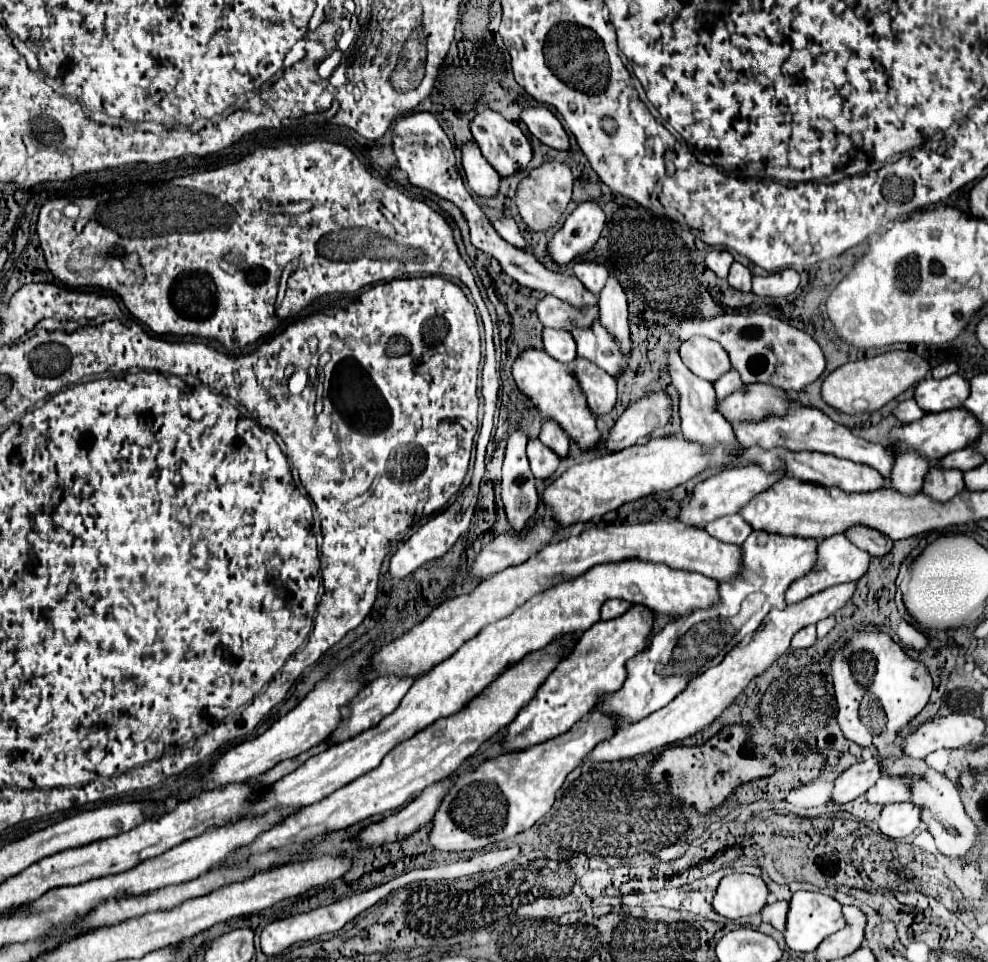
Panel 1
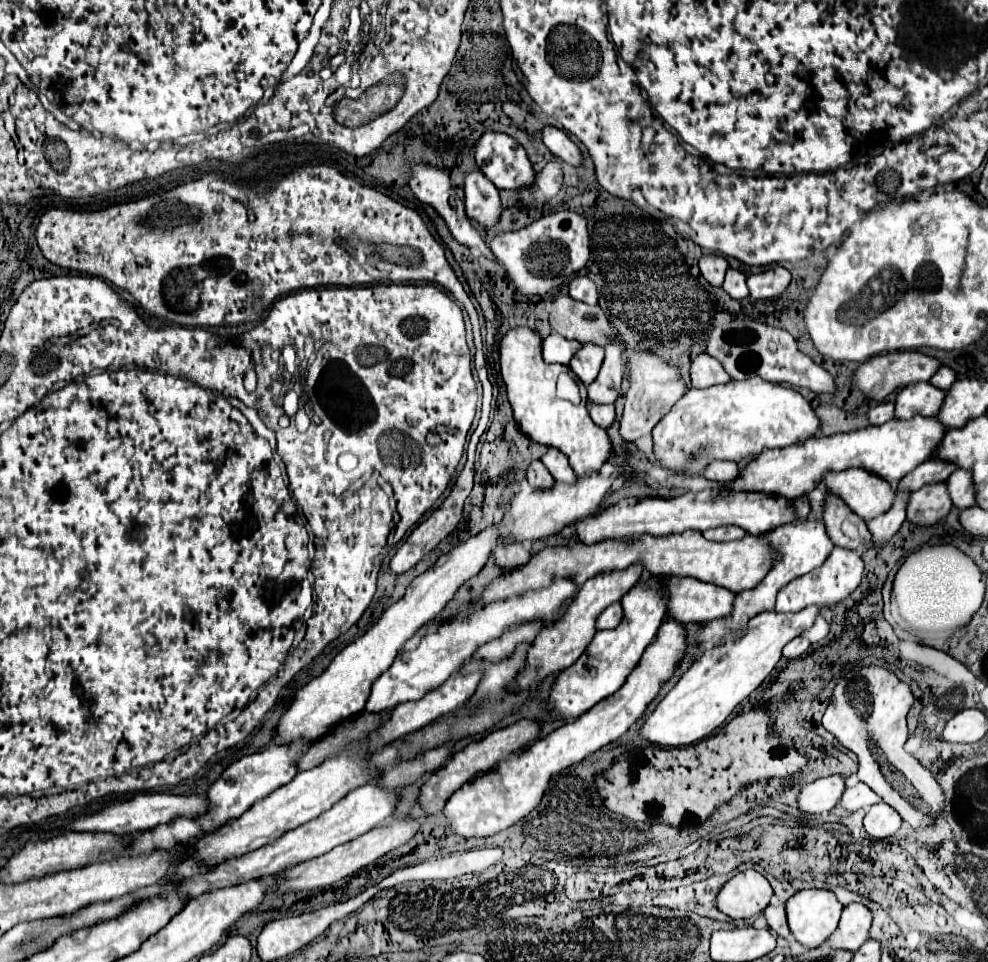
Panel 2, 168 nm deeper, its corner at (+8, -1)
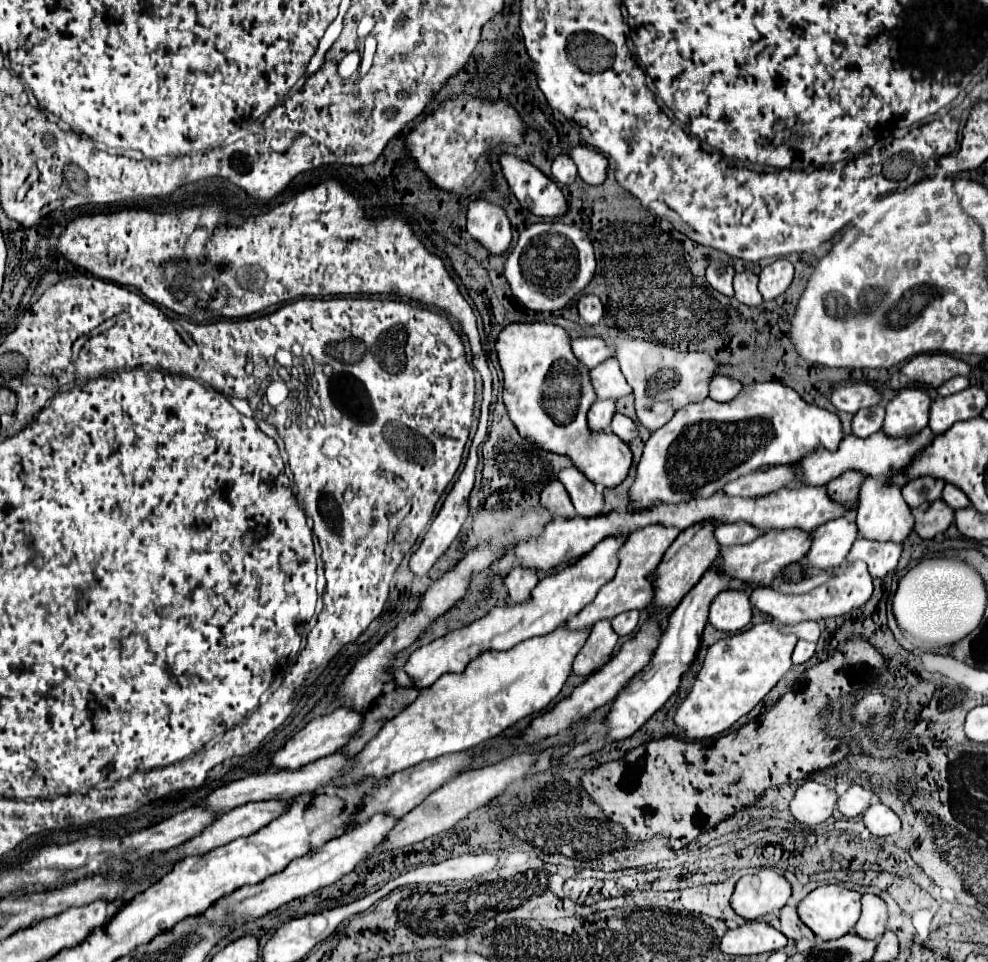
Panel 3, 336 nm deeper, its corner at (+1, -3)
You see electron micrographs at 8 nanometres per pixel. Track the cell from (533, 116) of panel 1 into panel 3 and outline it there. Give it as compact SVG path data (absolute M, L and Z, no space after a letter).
M575 146L569 156L579 168L579 176L587 184L601 184L607 174L607 158L601 152L595 152L587 146Z

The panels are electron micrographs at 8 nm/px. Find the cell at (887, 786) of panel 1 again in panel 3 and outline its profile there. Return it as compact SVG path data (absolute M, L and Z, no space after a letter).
M851 786L845 794L839 796L839 802L837 802L837 810L847 816L847 818L853 818L853 816L859 816L865 812L865 808L869 808L873 802L877 800L877 794L873 790L867 790L863 786Z

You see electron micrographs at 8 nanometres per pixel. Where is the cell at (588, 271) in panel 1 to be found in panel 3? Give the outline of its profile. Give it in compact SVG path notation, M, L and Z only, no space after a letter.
M583 294L577 300L577 308L579 308L579 316L587 324L597 324L603 318L603 304L595 294Z

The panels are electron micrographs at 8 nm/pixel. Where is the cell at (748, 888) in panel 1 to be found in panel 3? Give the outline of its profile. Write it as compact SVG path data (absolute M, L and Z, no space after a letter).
M759 870L757 874L747 874L737 882L735 892L731 896L731 908L741 918L755 920L755 918L759 918L763 914L769 914L769 912L775 912L775 910L783 908L787 904L789 896L791 896L791 886L783 876L779 876L773 870Z

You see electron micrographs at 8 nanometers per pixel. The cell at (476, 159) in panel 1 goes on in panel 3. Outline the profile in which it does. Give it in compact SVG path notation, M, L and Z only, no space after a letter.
M477 198L469 204L467 232L491 254L501 254L511 244L511 224L505 210L485 198Z

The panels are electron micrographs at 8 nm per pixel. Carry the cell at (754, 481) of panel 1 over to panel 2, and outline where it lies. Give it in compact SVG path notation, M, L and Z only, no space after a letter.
M914 416L910 420L890 420L882 426L866 426L854 432L842 432L834 436L812 436L804 444L792 444L786 448L776 448L756 456L734 484L720 484L732 490L756 490L778 494L784 498L796 498L808 494L810 488L818 488L822 484L822 476L830 470L840 472L848 468L862 468L868 472L876 472L888 482L902 480L908 472L912 472L918 464L926 462L946 428L936 418Z

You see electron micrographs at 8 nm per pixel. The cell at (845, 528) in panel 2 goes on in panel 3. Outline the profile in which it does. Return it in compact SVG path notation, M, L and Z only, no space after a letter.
M845 472L841 478L835 478L833 482L827 484L827 492L829 498L841 506L851 504L851 512L855 512L857 506L857 492L859 492L859 484L863 482L865 474L861 472Z

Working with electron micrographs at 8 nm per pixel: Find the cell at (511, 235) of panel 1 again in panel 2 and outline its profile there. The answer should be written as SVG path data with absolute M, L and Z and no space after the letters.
M576 212L546 214L522 230L496 236L490 250L520 294L540 296L566 286L586 266L590 256L586 218Z

